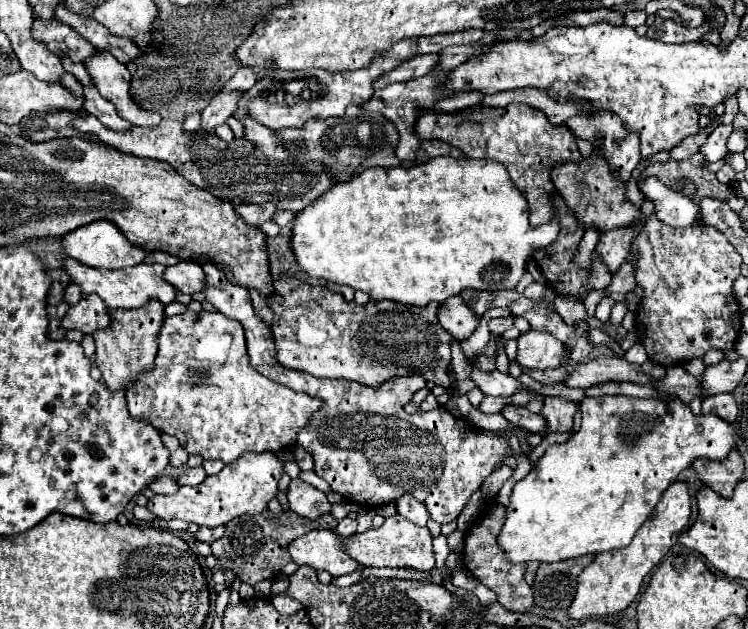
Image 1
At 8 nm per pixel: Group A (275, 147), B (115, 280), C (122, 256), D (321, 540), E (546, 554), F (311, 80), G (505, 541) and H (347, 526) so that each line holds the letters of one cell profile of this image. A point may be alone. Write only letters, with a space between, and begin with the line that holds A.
A
B
C
D
E G
F
H

